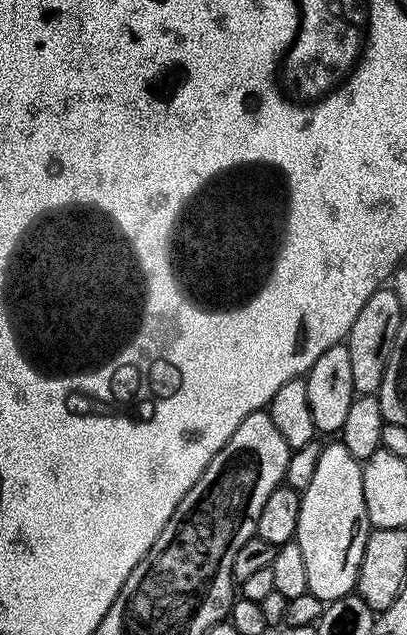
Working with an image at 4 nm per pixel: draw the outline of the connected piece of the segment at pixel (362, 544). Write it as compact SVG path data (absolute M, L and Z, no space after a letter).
M325 442L320 448L314 477L300 497L294 542L302 549L308 594L318 597L325 605L356 590L362 553L366 553L368 532L373 530L366 513L366 497L362 493L363 472L361 460L355 459L344 443Z

